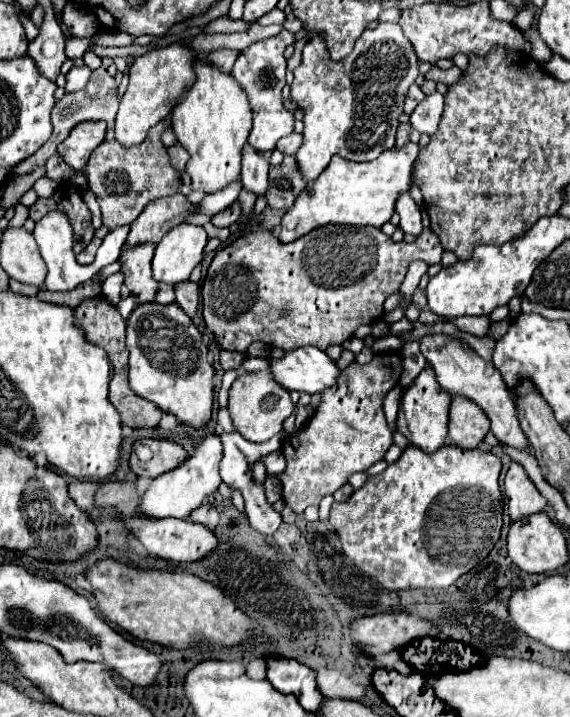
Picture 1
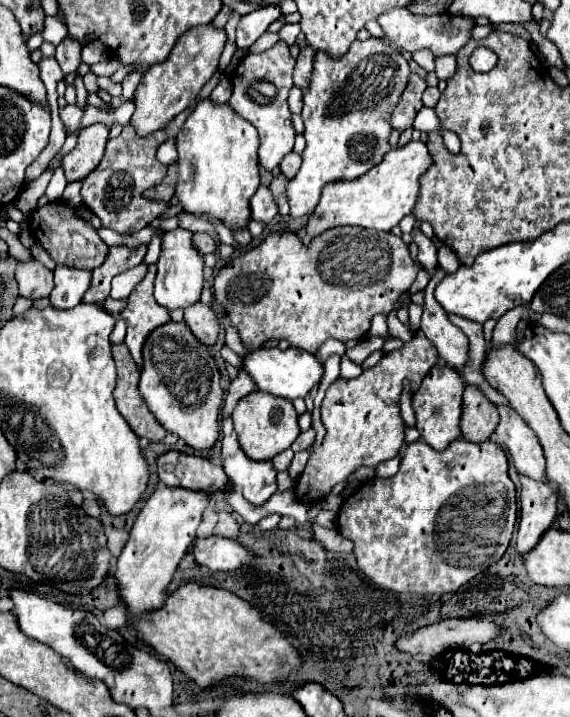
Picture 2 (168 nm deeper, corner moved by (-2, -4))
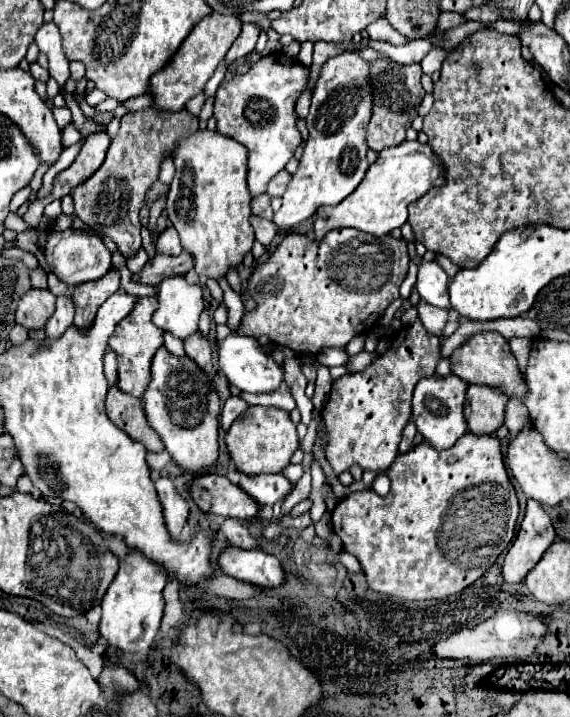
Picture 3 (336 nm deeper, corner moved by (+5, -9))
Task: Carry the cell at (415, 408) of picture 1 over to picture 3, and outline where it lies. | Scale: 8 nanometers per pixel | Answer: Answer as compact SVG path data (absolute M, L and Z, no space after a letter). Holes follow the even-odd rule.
M455 374L445 376L445 378L441 378L441 376L423 378L415 386L411 420L415 422L419 434L437 450L451 448L467 432L467 424L465 424L465 416L463 416L465 388L467 388L467 384Z

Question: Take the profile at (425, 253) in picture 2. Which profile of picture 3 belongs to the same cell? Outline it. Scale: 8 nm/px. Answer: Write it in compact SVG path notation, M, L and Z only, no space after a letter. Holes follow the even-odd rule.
M421 260L419 262L419 270L417 270L417 292L419 296L433 304L433 306L443 306L449 308L449 300L445 296L447 286L449 286L449 278L445 276L445 272L441 270L441 266L433 260Z

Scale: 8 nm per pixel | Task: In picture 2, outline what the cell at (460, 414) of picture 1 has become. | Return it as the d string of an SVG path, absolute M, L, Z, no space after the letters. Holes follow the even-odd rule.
M466 385L460 421L462 437L474 443L488 441L496 429L498 419L496 405L490 403L490 399L476 385Z

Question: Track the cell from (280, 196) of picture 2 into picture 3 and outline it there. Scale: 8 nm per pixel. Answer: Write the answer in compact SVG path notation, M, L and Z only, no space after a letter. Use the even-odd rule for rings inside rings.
M269 194L255 196L253 202L251 202L251 210L257 216L263 216L267 220L273 220L273 210L271 210L271 204L269 204Z

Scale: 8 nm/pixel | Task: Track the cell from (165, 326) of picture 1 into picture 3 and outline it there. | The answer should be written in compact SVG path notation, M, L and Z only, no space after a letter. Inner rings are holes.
M165 346L157 350L151 362L151 382L143 394L145 414L149 426L161 436L171 458L185 470L199 474L215 464L219 446L219 396L203 368L199 368L189 356L175 356Z

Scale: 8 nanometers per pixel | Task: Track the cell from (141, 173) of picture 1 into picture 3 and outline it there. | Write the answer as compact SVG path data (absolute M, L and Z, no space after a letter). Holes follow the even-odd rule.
M147 108L125 114L121 118L121 128L117 136L111 140L105 162L91 178L81 182L73 190L75 214L81 218L81 222L109 236L123 256L135 254L141 248L139 208L143 204L145 192L157 180L161 158L173 152L173 146L181 136L189 136L197 128L199 118L189 114L187 110L167 114L155 108Z

